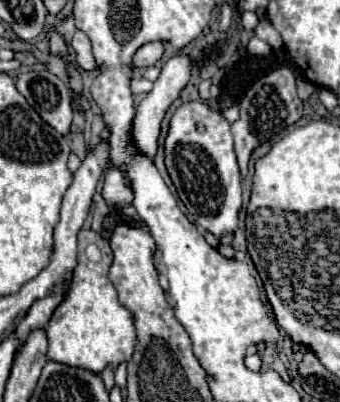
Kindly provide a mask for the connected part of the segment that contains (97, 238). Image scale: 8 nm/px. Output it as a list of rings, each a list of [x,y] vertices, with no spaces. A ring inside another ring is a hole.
[[[81,229],[77,235],[77,269],[73,273],[73,281],[65,295],[65,301],[55,309],[49,325],[49,359],[55,363],[65,363],[69,367],[85,367],[95,375],[101,375],[103,369],[117,369],[119,363],[127,363],[133,355],[133,347],[137,343],[133,315],[129,309],[121,307],[117,301],[117,291],[113,283],[109,283],[107,271],[113,261],[113,253],[109,241],[95,231]],[[87,245],[97,245],[101,251],[99,261],[89,261],[85,257]],[[131,317],[131,319],[129,319]]]

